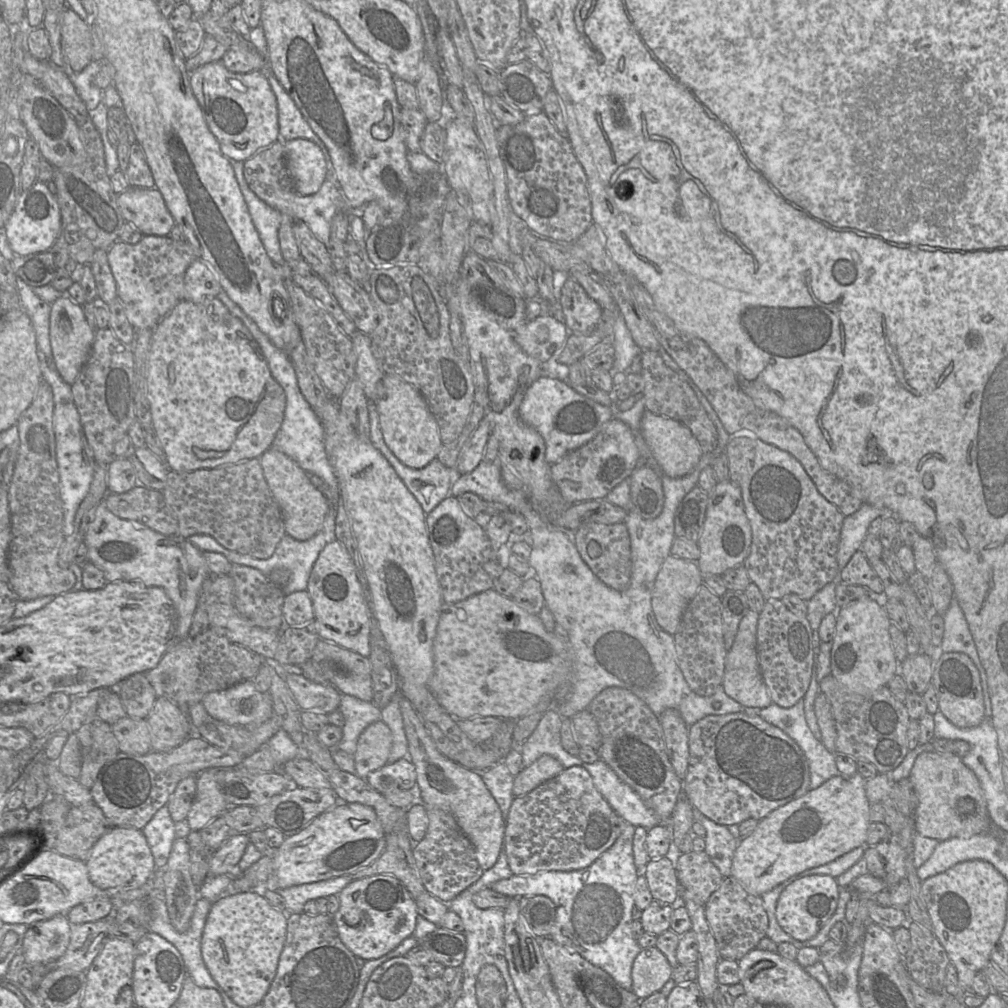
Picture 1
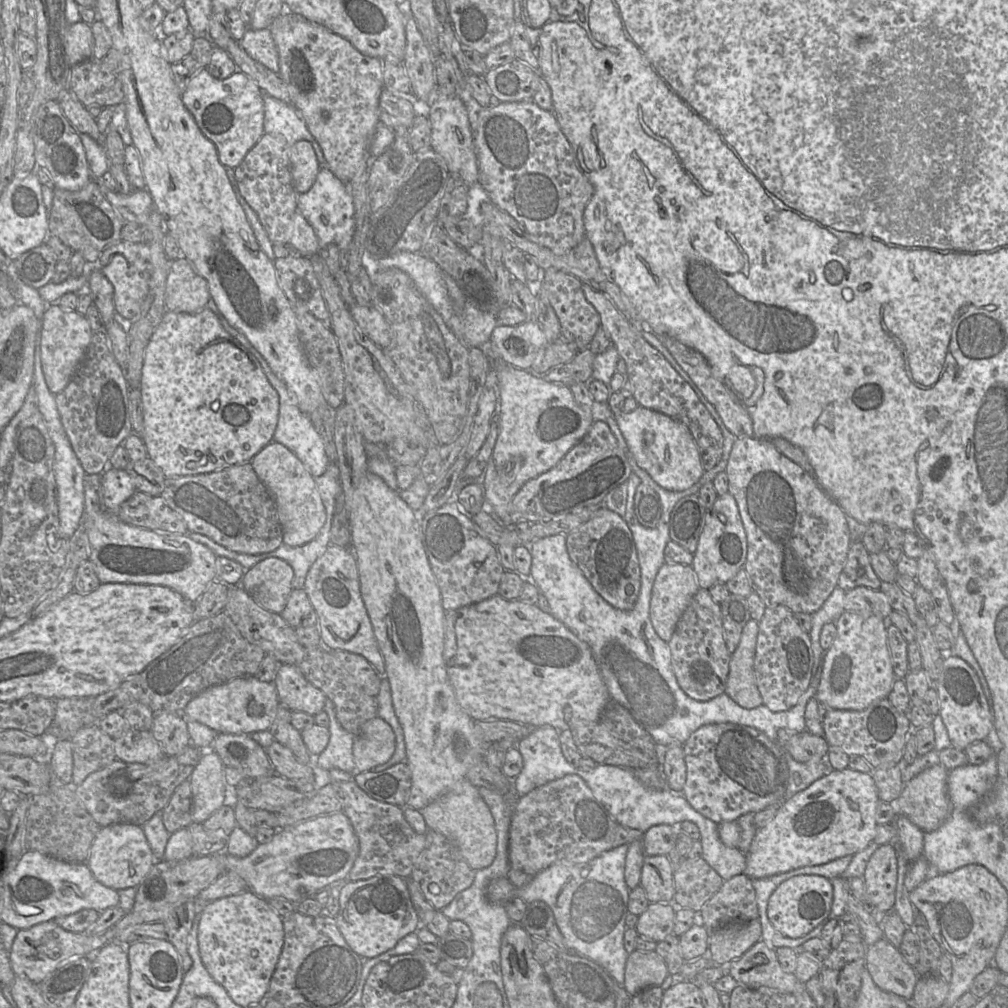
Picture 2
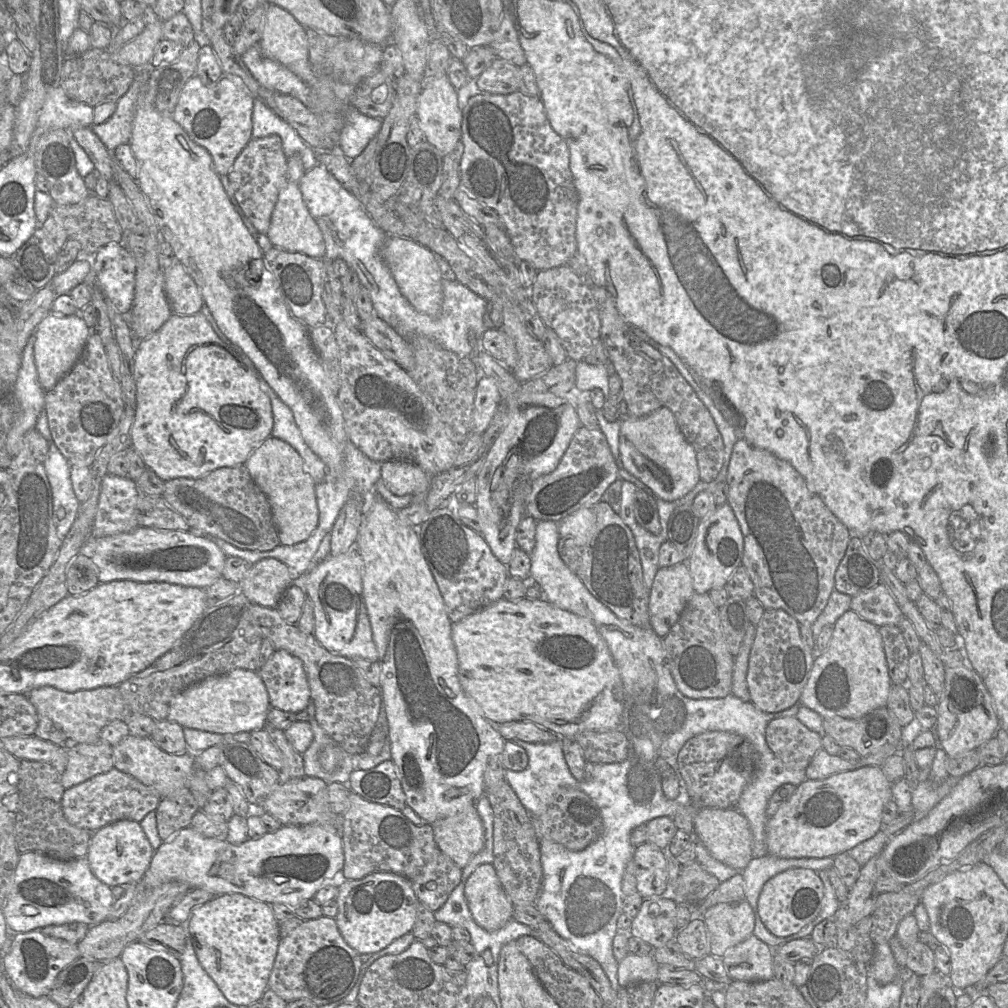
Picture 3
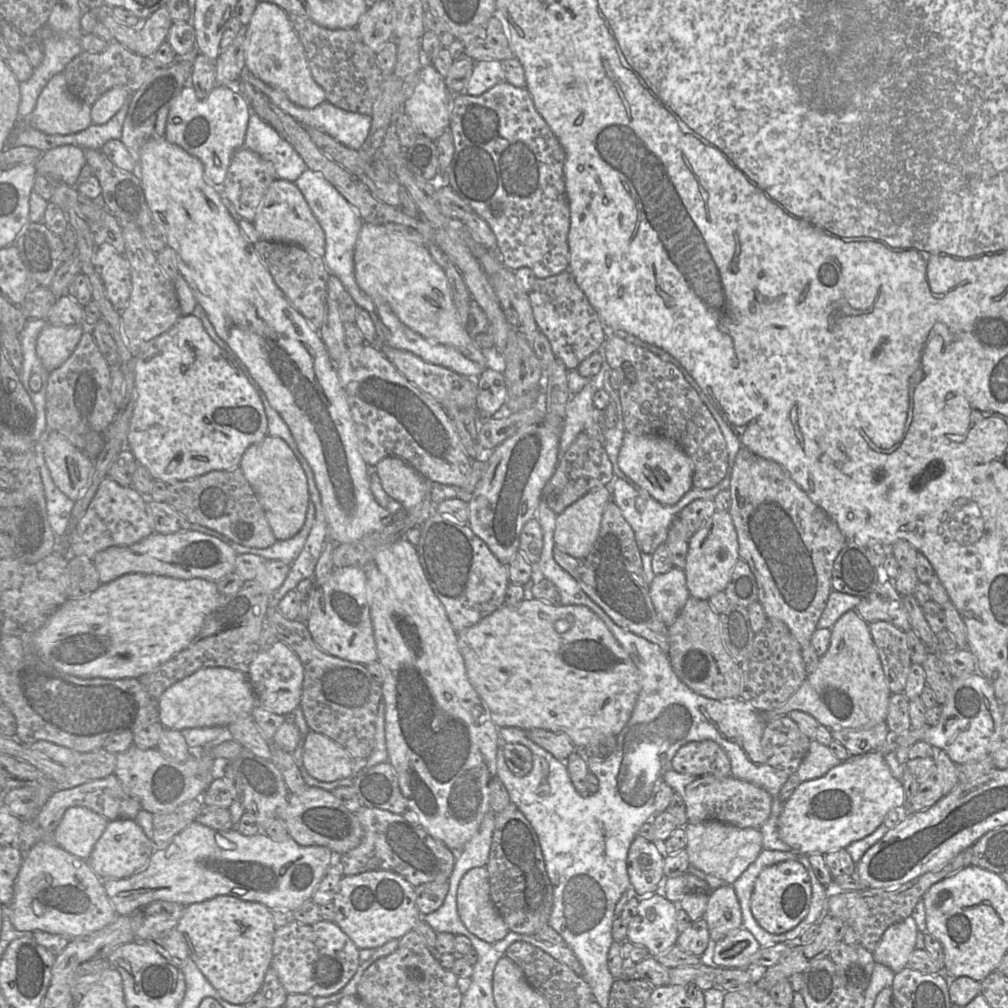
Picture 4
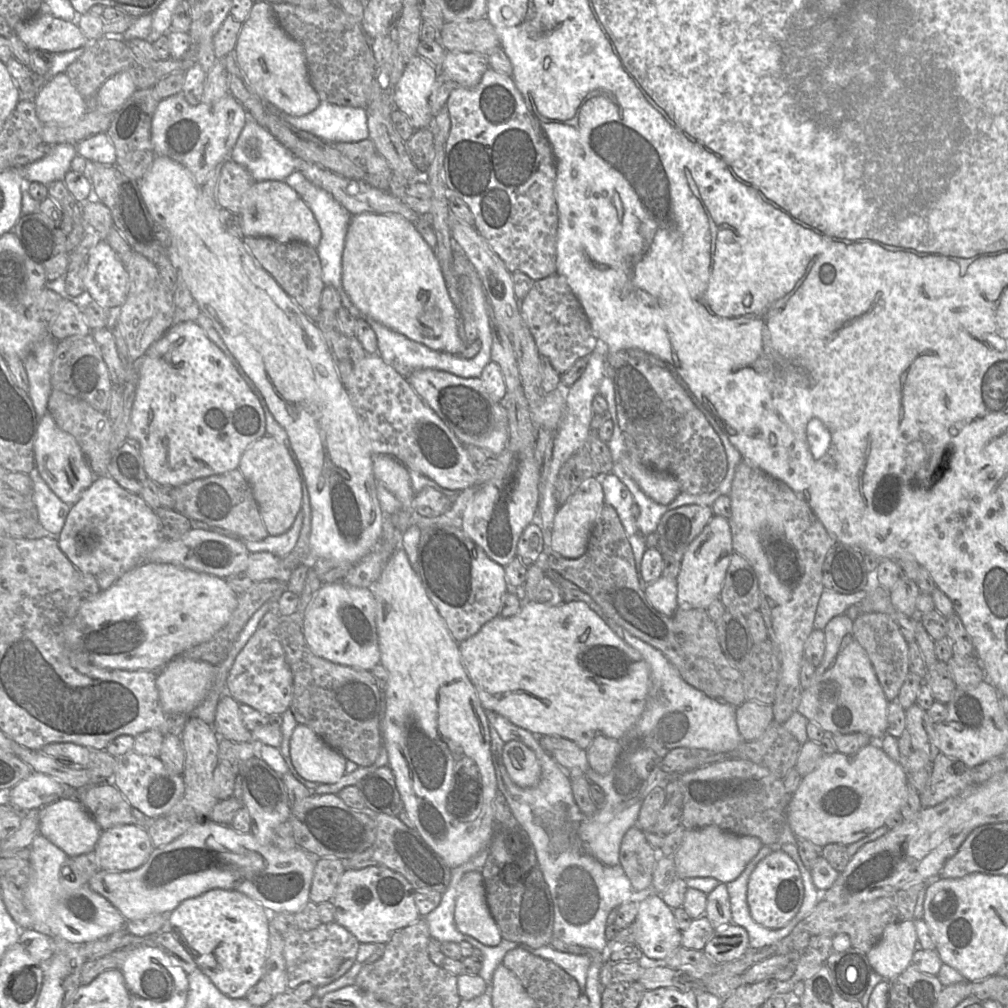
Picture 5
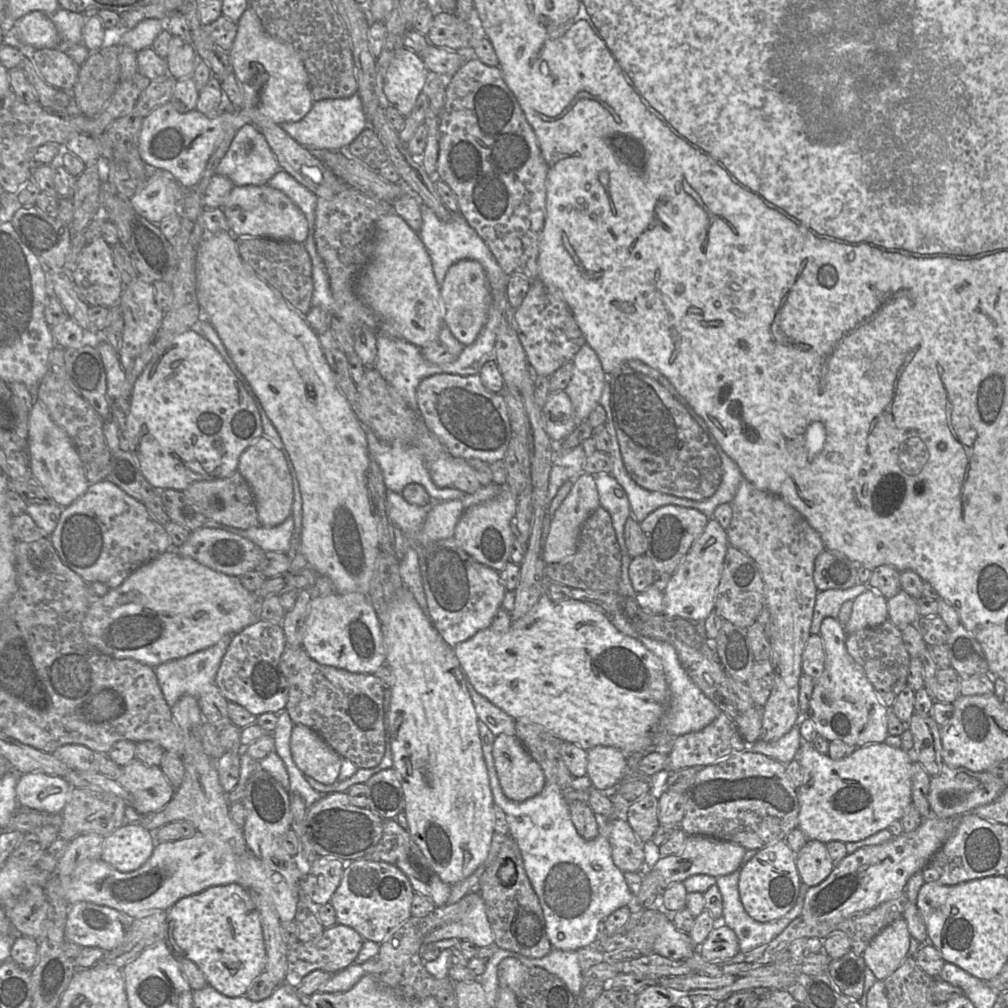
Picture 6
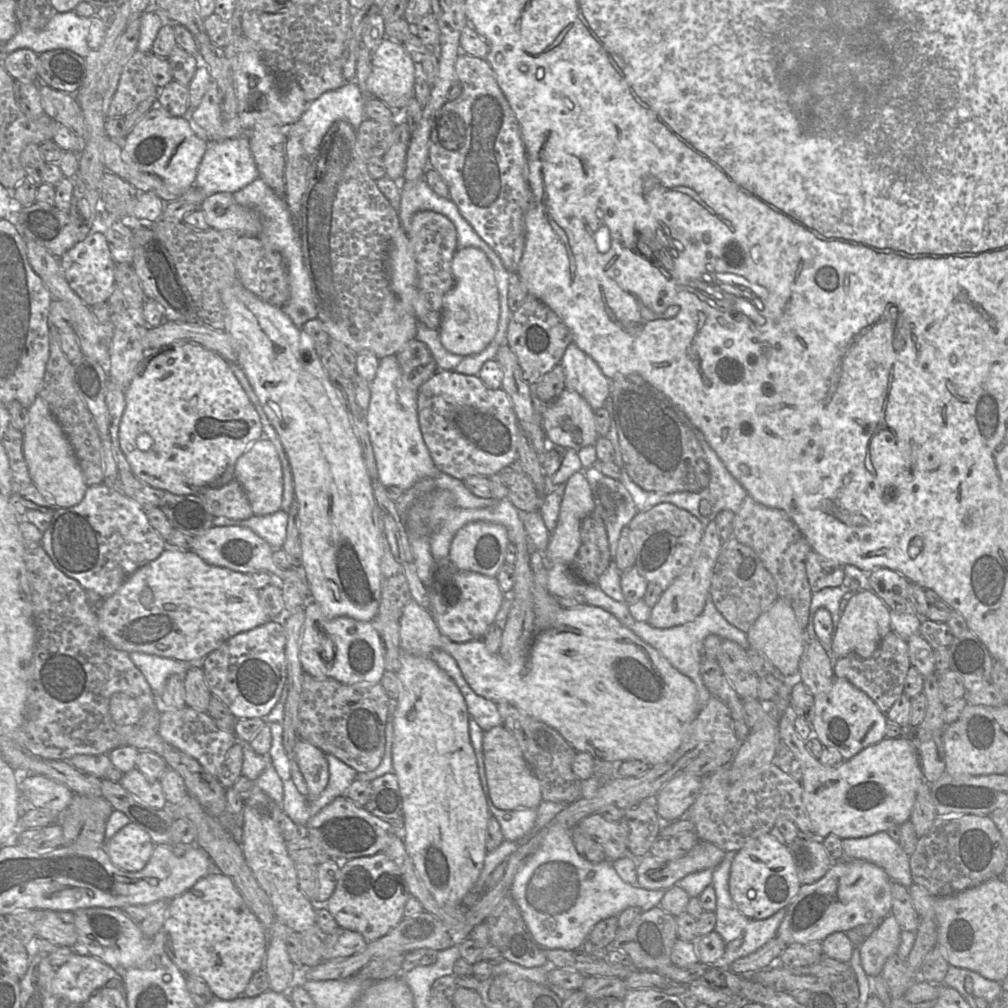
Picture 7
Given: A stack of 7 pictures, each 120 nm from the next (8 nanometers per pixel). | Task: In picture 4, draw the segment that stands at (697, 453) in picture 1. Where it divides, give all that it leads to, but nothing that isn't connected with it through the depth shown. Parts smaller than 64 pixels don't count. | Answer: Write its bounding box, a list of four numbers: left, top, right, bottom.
[617,431,693,505]

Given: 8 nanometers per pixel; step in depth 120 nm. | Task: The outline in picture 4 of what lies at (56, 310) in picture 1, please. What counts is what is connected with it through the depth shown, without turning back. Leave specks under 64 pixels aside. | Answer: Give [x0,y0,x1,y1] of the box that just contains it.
[36,323,90,373]

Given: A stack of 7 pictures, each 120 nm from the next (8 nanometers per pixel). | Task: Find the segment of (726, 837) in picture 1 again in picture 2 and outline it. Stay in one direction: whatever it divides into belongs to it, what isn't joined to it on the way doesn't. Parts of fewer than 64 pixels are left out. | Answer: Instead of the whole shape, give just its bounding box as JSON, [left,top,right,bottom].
[679,800,746,881]

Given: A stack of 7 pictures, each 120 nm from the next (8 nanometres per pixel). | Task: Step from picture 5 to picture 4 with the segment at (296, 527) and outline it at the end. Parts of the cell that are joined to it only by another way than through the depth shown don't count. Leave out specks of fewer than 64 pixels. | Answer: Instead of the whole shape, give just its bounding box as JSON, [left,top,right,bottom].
[191,501,315,566]

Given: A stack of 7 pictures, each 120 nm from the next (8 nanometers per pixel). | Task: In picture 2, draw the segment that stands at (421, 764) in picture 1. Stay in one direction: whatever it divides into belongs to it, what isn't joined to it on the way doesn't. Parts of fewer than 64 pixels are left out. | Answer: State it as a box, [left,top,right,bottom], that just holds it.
[419,779,497,871]

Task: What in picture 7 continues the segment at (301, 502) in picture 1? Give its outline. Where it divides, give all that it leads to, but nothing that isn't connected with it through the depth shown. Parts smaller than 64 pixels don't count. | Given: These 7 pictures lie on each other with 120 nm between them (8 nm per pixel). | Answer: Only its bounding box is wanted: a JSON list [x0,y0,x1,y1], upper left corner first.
[234,438,283,515]

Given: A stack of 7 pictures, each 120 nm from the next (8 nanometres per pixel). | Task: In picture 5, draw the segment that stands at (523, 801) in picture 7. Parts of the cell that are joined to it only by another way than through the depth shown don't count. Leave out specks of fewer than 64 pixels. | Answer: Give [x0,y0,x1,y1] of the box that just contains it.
[503,741,541,788]

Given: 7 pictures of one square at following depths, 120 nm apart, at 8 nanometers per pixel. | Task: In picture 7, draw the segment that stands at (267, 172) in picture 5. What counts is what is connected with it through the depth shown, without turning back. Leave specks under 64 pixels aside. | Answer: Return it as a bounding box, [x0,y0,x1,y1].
[194,135,259,194]

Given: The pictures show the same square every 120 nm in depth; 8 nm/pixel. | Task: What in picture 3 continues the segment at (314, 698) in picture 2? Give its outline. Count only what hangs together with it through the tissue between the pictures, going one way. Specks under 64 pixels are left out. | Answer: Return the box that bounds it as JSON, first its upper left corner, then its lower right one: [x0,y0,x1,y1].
[258,650,310,713]

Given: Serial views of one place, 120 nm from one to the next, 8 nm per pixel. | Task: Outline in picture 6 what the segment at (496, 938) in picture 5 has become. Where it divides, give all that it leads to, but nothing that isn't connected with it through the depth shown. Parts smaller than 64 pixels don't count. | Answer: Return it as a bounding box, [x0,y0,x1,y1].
[423,893,494,947]

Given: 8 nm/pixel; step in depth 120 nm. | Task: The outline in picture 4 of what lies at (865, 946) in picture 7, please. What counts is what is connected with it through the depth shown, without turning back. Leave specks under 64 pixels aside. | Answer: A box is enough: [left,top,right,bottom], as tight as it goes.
[872,916,917,973]

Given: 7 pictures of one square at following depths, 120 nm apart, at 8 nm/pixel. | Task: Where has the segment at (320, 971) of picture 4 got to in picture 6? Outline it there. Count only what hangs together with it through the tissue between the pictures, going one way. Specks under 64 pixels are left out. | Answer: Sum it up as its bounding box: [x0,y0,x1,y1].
[285,924,364,987]

